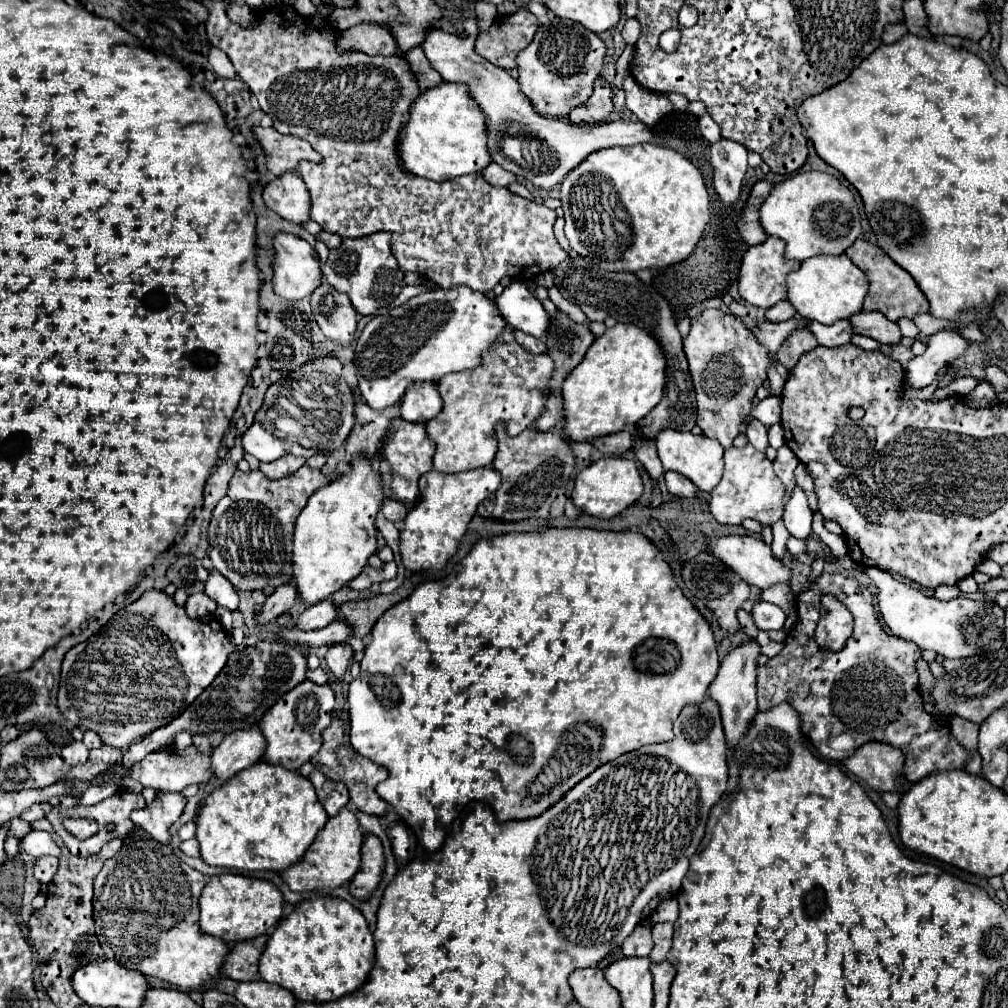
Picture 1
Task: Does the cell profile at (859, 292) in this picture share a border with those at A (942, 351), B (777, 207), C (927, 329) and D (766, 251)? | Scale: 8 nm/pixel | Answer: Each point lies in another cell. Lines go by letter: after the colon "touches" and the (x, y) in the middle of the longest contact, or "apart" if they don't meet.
A: apart
B: touches (822, 254)
C: apart
D: touches (786, 279)

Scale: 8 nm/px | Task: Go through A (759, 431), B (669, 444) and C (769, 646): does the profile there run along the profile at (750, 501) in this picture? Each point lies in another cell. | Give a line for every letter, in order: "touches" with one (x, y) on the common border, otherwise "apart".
A: touches (756, 448)
B: touches (721, 474)
C: apart

